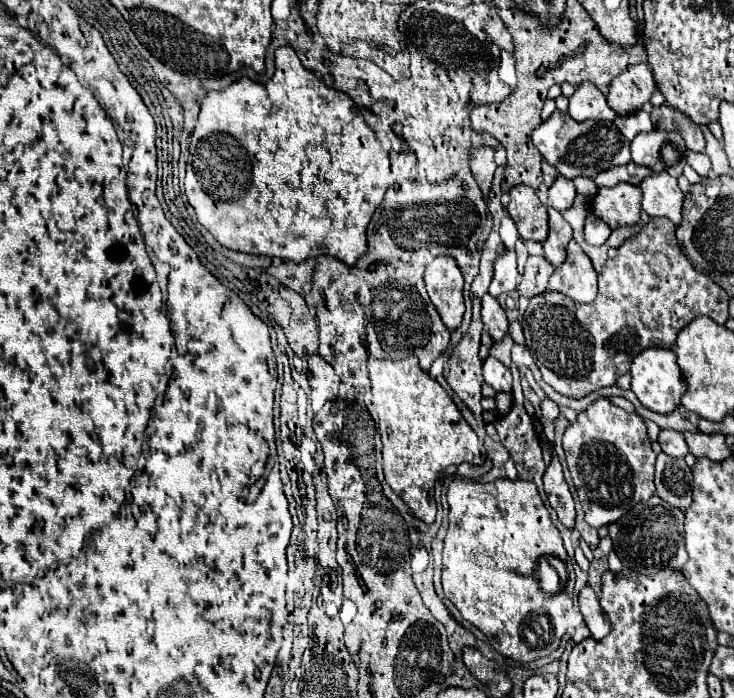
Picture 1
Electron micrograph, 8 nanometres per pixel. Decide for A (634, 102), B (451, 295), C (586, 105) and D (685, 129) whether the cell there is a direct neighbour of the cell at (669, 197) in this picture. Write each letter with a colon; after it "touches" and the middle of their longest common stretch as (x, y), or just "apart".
A: apart
B: apart
C: apart
D: apart

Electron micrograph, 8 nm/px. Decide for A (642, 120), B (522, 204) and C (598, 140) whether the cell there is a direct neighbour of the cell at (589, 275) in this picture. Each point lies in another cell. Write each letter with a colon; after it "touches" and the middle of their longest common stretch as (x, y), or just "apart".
A: apart
B: apart
C: apart

